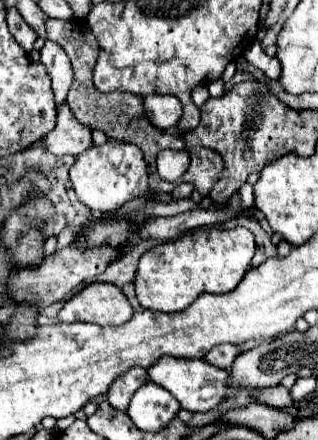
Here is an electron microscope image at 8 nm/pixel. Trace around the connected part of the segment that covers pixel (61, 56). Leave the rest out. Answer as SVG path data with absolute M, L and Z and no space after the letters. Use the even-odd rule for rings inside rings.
M45 41L41 49L41 63L47 67L47 73L53 81L55 103L61 105L67 99L67 93L73 83L73 67L67 53L53 41Z

